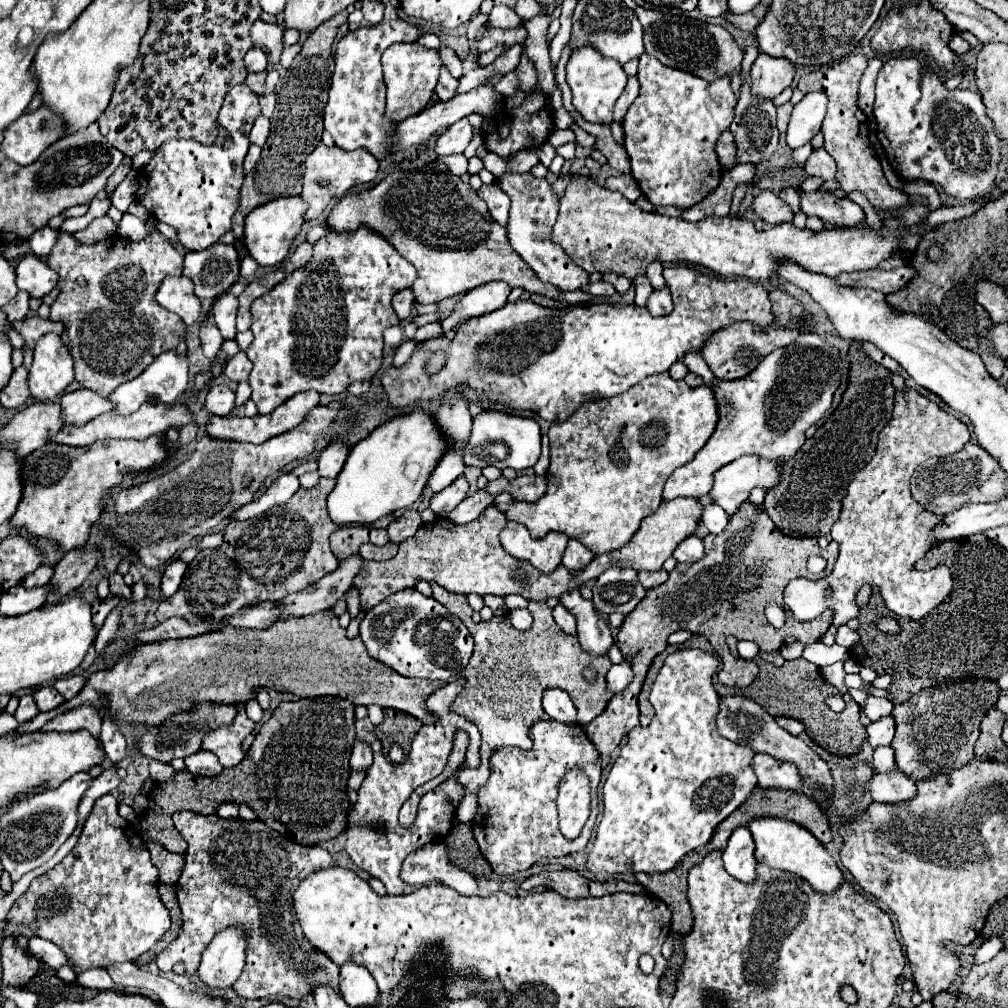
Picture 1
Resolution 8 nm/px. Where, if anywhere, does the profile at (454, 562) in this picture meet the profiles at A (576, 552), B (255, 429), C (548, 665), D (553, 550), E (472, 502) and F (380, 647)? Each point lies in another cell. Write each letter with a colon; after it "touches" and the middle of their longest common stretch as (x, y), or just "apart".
A: touches (566, 570)
B: apart
C: touches (446, 589)
D: touches (521, 558)
E: touches (471, 520)
F: touches (388, 597)

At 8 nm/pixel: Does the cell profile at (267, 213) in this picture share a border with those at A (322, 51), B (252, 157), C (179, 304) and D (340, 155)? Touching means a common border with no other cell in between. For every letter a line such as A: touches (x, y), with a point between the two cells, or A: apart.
A: touches (261, 205)
B: apart
C: apart
D: touches (307, 206)

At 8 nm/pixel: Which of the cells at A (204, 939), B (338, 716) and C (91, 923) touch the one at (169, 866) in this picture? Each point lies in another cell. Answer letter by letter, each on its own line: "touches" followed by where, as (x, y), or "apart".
A: touches (181, 870)
B: touches (164, 847)
C: touches (151, 861)

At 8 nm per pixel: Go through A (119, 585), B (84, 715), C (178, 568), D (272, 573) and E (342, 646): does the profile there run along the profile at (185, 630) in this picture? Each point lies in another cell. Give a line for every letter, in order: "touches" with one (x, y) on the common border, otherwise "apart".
A: apart
B: apart
C: apart
D: touches (189, 620)
E: touches (177, 638)

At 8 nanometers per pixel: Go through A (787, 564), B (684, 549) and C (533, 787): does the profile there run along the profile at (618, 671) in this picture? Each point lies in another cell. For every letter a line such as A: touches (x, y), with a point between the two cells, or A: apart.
A: touches (631, 678)
B: apart
C: apart

